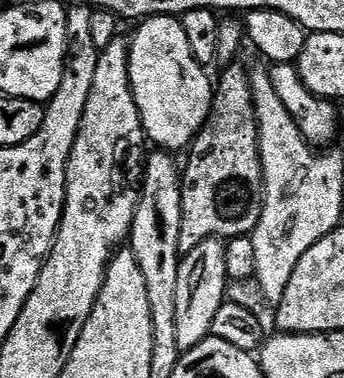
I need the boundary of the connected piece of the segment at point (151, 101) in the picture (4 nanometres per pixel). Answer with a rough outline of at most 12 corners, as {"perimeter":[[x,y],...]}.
{"perimeter":[[176,16],[136,25],[129,85],[158,149],[188,149],[215,84]]}

